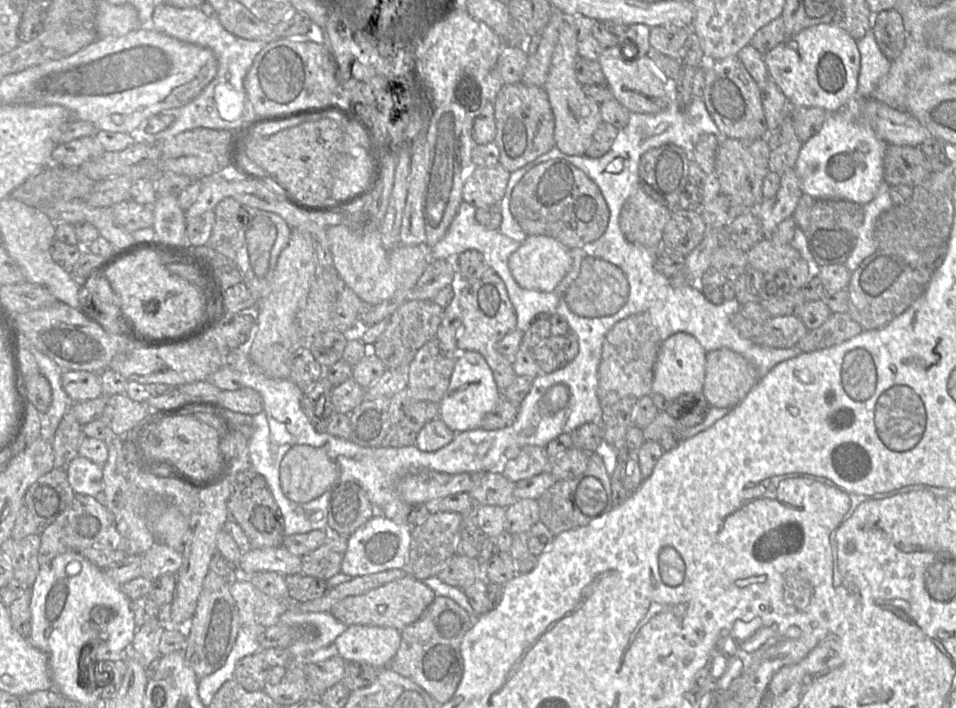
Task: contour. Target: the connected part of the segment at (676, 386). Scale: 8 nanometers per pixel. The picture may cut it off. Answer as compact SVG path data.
M678 332L663 340L654 366L652 392L670 400L685 393L702 392L706 354L707 352L697 339L685 332Z

